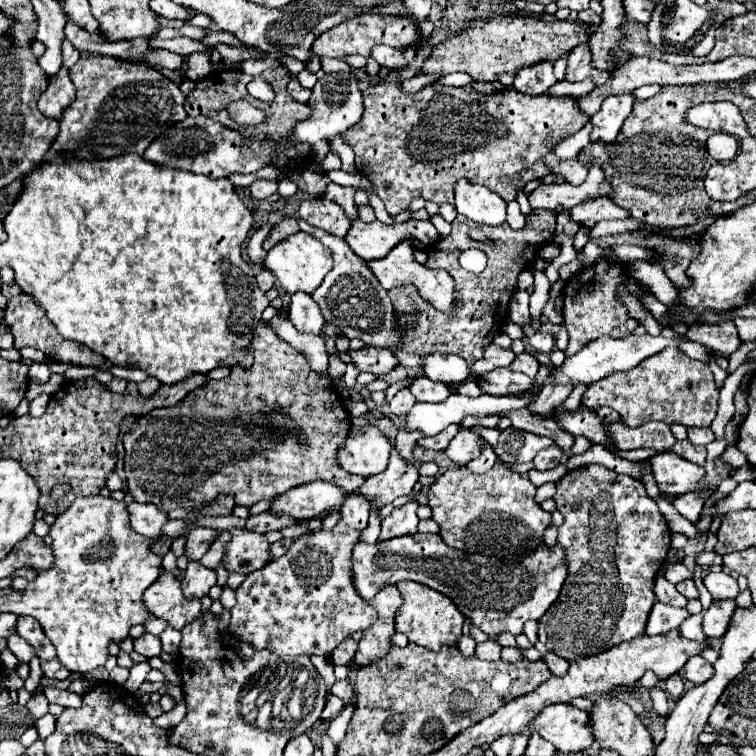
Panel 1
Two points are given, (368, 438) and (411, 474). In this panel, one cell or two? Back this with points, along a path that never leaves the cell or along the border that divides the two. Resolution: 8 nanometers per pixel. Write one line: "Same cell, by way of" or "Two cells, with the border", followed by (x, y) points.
Two cells, with the border (366, 480), (369, 477), (378, 475), (379, 473), (385, 471), (390, 459), (390, 452), (392, 452), (392, 448)

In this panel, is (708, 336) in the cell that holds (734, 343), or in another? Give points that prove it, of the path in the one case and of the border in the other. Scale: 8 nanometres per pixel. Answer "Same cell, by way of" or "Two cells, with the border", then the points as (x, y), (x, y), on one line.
Same cell, by way of (721, 345)

